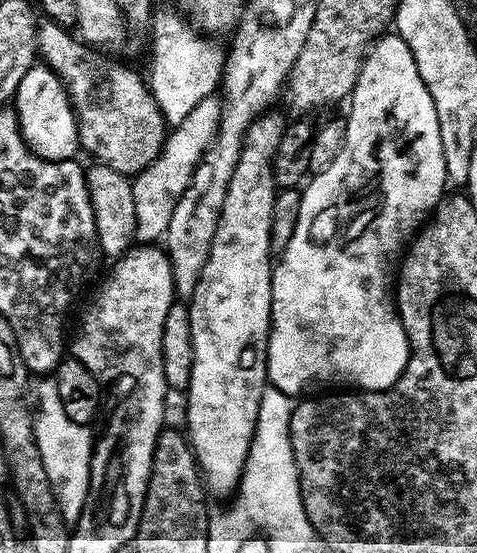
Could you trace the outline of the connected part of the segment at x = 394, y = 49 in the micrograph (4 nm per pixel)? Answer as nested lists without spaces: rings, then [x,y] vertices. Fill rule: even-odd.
[[[397,34],[388,35],[381,35],[365,55],[364,65],[360,68],[355,86],[352,87],[350,97],[352,109],[349,110],[348,116],[346,115],[346,134],[342,150],[326,171],[315,173],[303,185],[300,194],[302,210],[298,214],[298,226],[294,226],[294,234],[290,238],[286,250],[279,253],[272,269],[272,331],[268,334],[268,379],[271,387],[282,390],[287,396],[293,398],[299,397],[301,395],[299,392],[312,380],[332,380],[335,376],[344,383],[341,385],[351,386],[353,389],[365,392],[381,392],[394,386],[394,382],[404,373],[404,367],[408,361],[410,351],[408,332],[400,321],[394,296],[390,291],[390,284],[388,288],[388,259],[396,251],[398,251],[397,253],[401,251],[400,243],[403,242],[404,235],[412,227],[415,229],[429,219],[430,213],[445,195],[444,186],[446,187],[449,181],[446,158],[443,156],[442,136],[439,134],[438,114],[435,113],[435,102],[431,98],[430,90],[425,86],[422,77],[419,76],[414,54],[411,53],[406,42]],[[340,219],[351,221],[348,228],[354,234],[341,248],[332,248],[324,243],[327,242],[328,235],[337,234],[338,227],[342,224]]]

